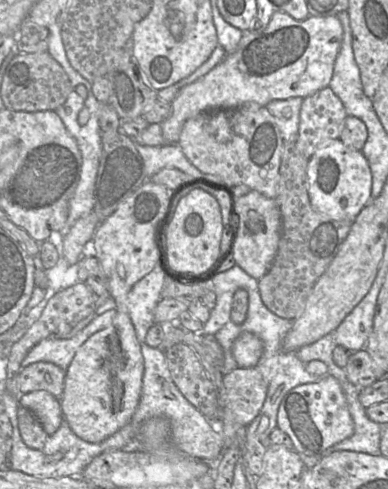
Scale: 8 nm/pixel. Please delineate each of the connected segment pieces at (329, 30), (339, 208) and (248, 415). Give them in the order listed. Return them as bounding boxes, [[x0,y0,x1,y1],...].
[[160,12,342,144],[307,139,372,221],[223,368,267,426]]

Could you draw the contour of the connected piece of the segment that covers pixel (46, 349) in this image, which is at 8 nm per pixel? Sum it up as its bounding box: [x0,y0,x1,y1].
[21,309,116,370]

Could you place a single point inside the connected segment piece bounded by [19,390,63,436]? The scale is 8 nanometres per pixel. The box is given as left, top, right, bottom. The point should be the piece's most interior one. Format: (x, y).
(46, 407)

